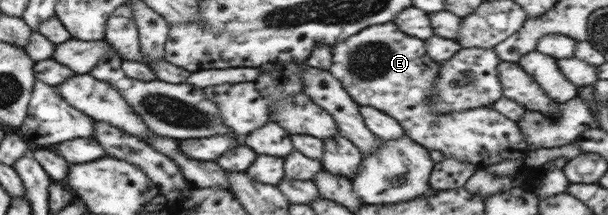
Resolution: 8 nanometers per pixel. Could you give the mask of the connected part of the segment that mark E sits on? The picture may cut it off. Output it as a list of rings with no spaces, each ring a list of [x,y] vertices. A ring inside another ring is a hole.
[[[393,21],[361,29],[353,36],[333,45],[331,52],[332,61],[329,72],[340,81],[350,97],[360,106],[370,106],[393,117],[400,123],[406,136],[428,151],[440,151],[444,158],[454,158],[472,163],[477,167],[488,167],[504,160],[524,160],[528,151],[532,150],[532,146],[521,134],[517,122],[498,113],[490,106],[463,109],[448,114],[434,113],[429,97],[433,94],[439,64],[427,54],[424,40],[406,35]]]

